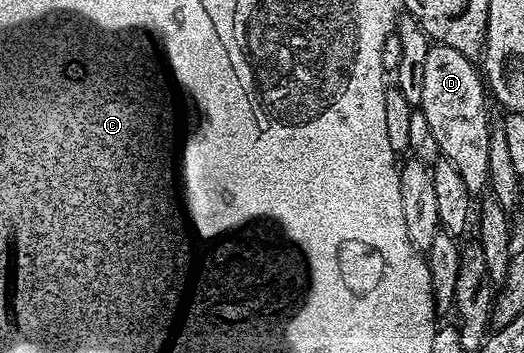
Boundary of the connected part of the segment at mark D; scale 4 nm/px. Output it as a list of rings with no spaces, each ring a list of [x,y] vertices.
[[[429,45],[422,67],[422,96],[418,110],[426,116],[428,133],[432,135],[437,151],[454,164],[469,192],[476,192],[485,189],[488,180],[490,121],[484,111],[486,86],[480,83],[481,71],[472,66],[475,66],[473,59],[462,56],[462,52],[454,48]]]

